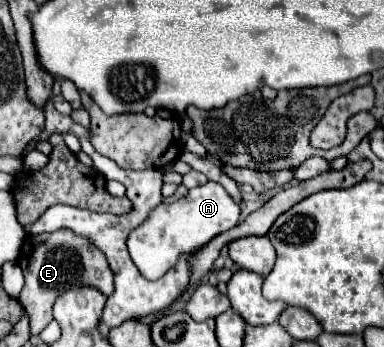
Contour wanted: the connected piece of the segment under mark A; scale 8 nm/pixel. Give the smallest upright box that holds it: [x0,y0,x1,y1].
[128,182,240,280]

